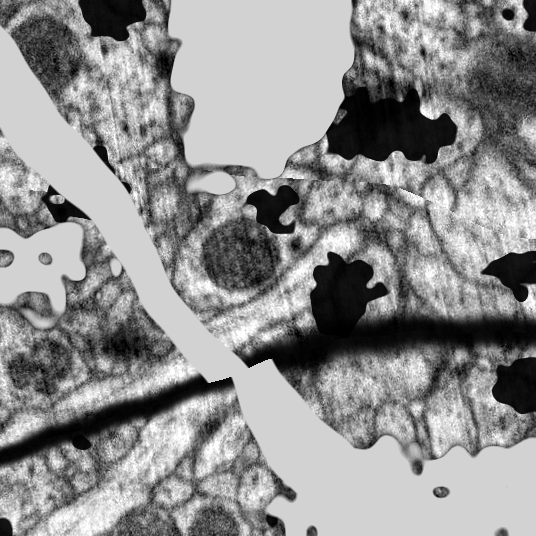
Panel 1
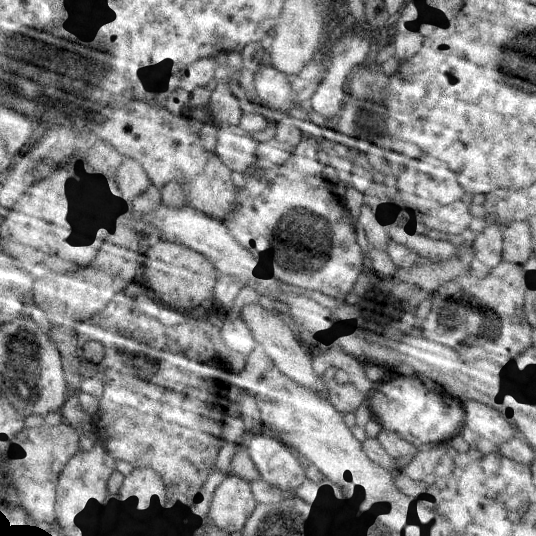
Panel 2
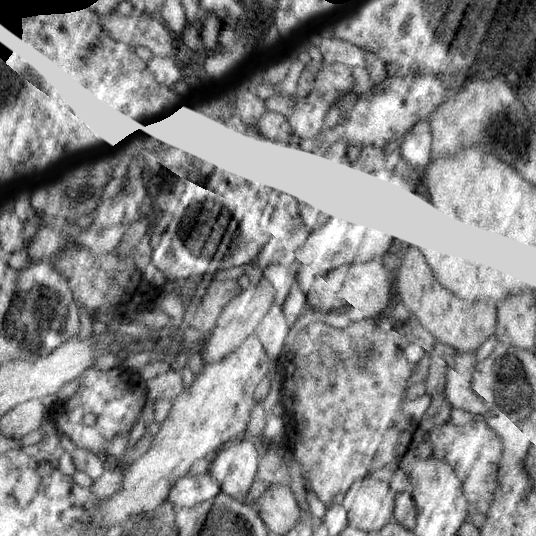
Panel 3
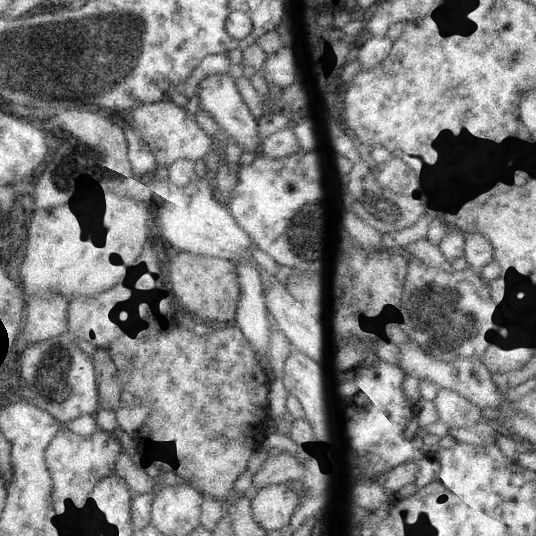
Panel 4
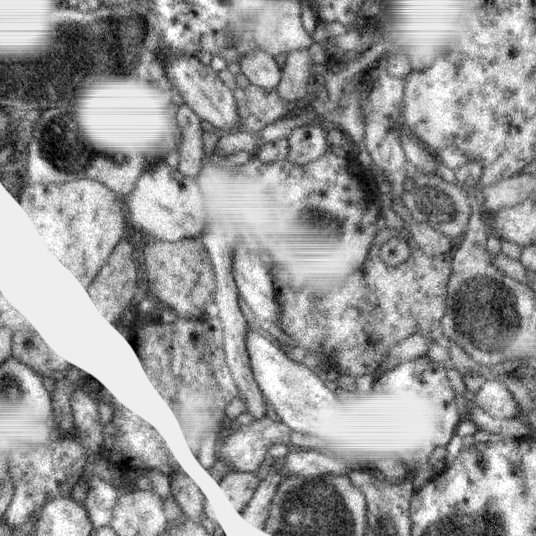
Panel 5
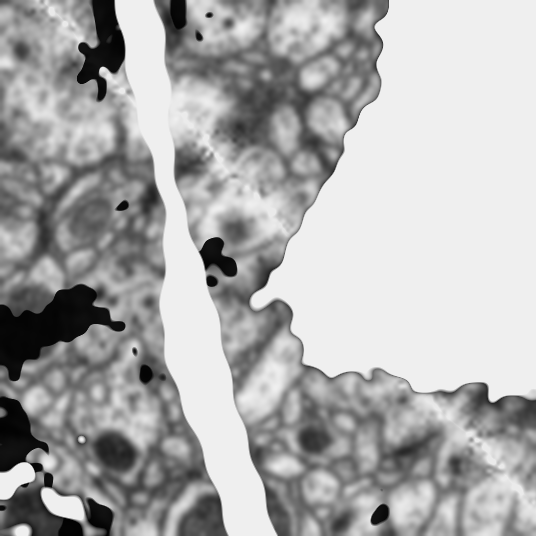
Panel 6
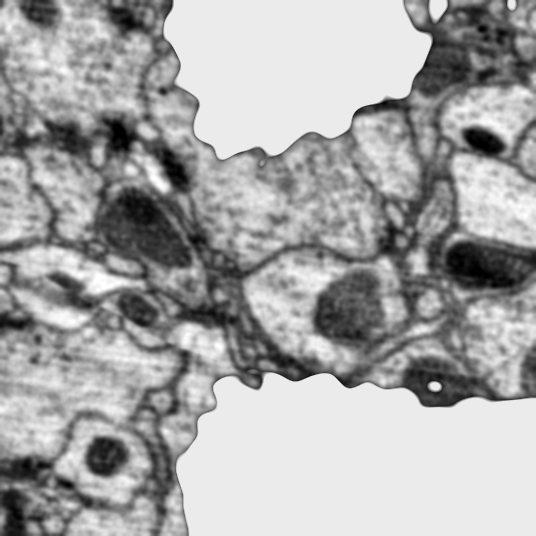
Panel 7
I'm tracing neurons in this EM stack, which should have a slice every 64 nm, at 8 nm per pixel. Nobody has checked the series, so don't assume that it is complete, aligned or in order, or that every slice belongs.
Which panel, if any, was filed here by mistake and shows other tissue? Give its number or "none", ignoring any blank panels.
7

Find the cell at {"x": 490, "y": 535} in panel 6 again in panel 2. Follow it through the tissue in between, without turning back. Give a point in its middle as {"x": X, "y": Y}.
{"x": 83, "y": 488}

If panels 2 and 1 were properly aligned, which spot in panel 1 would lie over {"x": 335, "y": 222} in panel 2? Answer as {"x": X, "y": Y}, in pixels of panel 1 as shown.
{"x": 200, "y": 236}

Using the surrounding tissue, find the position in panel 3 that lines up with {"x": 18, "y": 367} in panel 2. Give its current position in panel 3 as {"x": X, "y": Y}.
{"x": 518, "y": 385}

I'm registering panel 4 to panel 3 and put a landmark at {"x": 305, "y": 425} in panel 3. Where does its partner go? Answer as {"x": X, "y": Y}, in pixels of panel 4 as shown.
{"x": 243, "y": 427}

